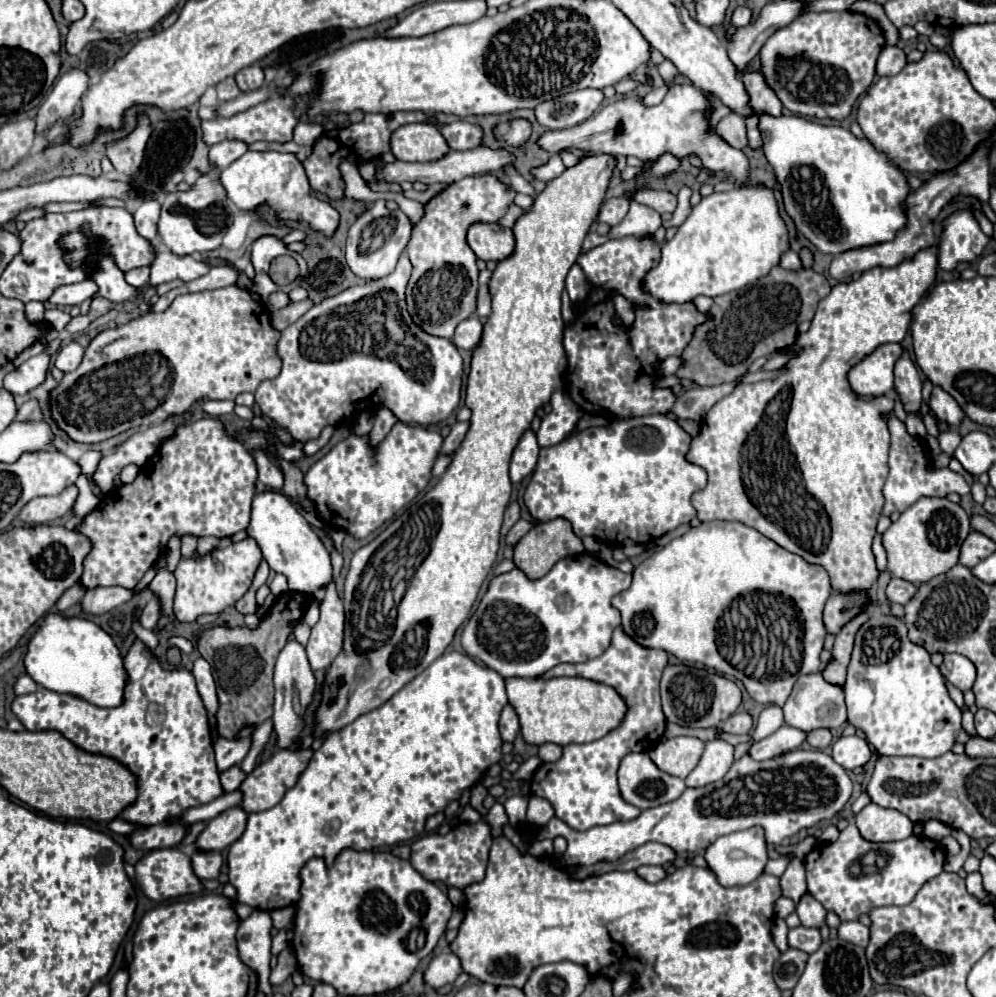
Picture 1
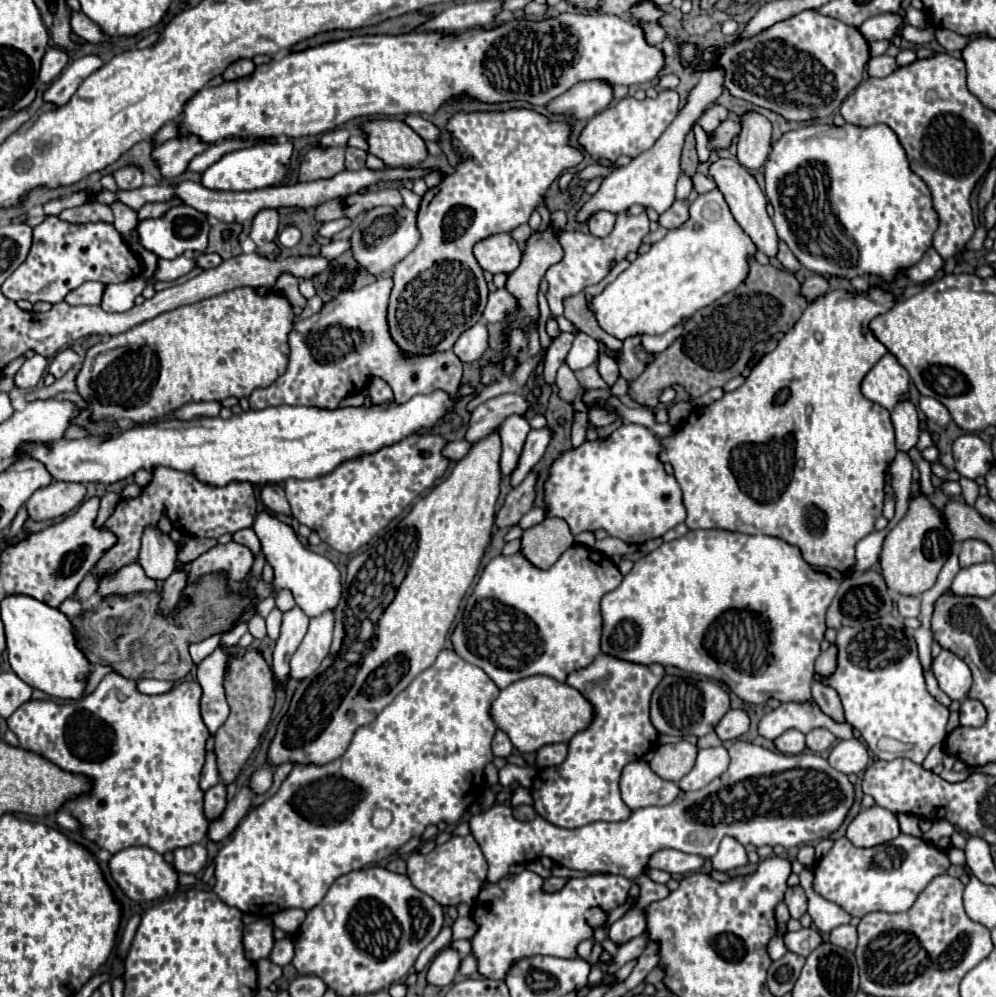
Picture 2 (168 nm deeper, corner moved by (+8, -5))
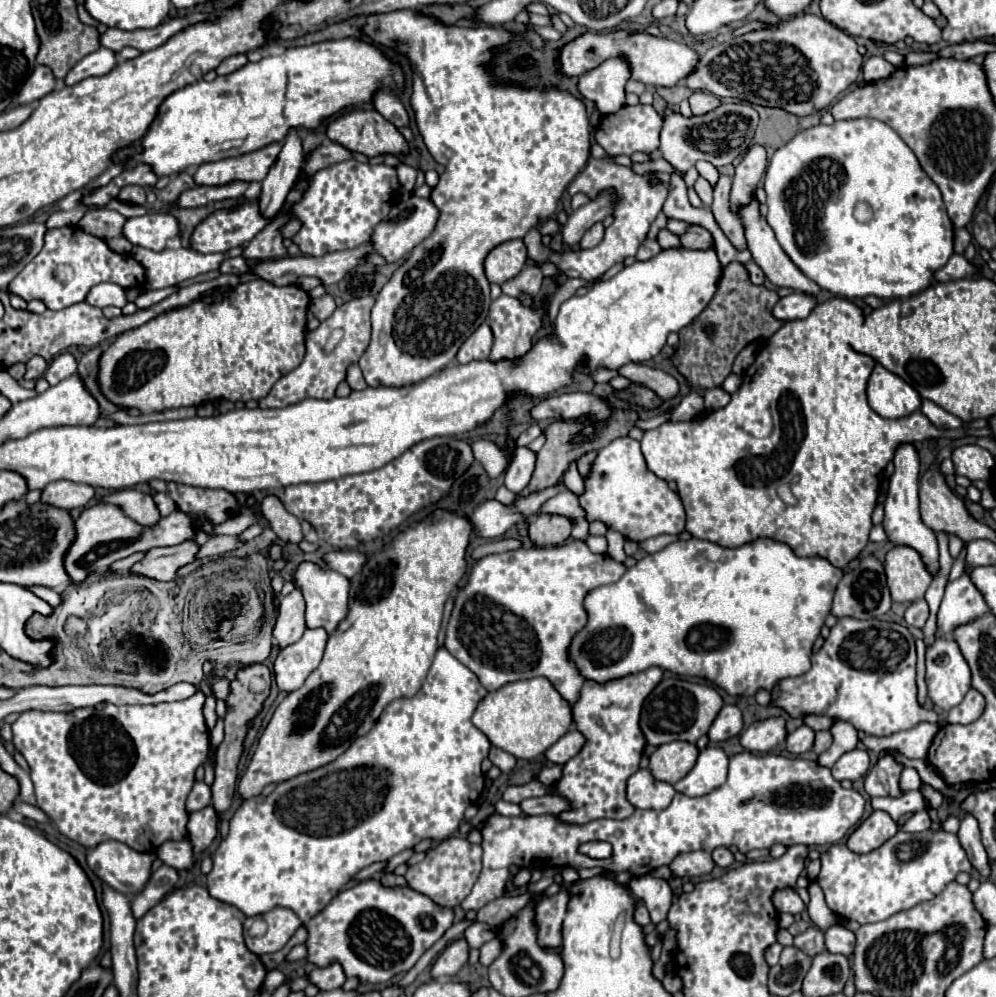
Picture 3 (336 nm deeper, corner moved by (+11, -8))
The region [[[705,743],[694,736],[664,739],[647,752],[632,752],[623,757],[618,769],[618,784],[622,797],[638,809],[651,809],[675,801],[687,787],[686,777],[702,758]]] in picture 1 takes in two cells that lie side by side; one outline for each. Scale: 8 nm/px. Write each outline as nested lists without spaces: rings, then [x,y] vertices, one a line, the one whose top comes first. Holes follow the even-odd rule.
[[[694,736],[664,739],[648,754],[664,773],[686,780],[702,758],[705,743]]]
[[[632,752],[623,757],[617,778],[622,797],[627,803],[635,805],[641,810],[675,801],[687,789],[685,780],[664,773],[654,764],[647,752]]]

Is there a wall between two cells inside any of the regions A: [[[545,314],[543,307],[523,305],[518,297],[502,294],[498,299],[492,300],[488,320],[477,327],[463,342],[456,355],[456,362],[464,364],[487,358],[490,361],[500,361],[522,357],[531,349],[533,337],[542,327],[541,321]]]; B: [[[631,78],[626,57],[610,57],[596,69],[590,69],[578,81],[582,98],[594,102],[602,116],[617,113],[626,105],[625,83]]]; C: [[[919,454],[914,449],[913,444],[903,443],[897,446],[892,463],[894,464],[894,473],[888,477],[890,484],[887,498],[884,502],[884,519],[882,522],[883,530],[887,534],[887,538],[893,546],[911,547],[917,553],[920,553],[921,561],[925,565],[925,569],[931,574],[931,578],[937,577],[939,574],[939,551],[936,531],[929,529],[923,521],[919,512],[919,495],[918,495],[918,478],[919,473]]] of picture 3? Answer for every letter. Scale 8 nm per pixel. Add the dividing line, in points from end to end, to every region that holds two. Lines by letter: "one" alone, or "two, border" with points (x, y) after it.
A: two, border (488, 321), (493, 336), (488, 357)
B: one
C: one

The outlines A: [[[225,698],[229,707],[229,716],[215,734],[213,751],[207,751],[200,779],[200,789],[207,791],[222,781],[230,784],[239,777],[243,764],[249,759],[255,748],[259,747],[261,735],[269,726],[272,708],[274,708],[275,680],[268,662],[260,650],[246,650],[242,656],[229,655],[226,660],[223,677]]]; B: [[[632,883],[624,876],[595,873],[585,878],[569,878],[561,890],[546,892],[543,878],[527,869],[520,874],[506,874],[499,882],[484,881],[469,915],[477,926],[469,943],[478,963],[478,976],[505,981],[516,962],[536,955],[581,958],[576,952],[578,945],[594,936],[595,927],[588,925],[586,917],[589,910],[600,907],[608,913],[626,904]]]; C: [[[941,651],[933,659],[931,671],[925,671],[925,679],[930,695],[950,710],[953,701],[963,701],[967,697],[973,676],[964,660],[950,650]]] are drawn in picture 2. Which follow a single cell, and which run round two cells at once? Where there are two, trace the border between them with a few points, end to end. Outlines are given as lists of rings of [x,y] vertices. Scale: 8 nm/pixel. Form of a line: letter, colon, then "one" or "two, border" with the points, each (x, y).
A: two, border (213, 750), (216, 765), (220, 780)
B: one
C: two, border (931, 671), (938, 686), (953, 700)

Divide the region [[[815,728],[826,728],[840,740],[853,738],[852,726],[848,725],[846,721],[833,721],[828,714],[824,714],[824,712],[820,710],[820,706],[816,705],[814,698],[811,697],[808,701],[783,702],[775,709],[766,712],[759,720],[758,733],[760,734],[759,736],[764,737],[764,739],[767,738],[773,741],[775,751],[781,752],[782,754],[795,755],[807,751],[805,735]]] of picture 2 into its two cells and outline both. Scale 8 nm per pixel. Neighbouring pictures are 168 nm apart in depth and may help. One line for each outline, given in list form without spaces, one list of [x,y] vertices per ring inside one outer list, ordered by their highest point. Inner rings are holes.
[[[811,697],[808,701],[783,702],[766,712],[759,720],[758,733],[764,739],[773,741],[786,730],[794,729],[806,735],[815,728],[826,728],[840,740],[853,738],[852,726],[846,721],[833,721]]]
[[[794,729],[786,730],[773,743],[775,751],[782,754],[795,755],[807,751],[805,735]]]

